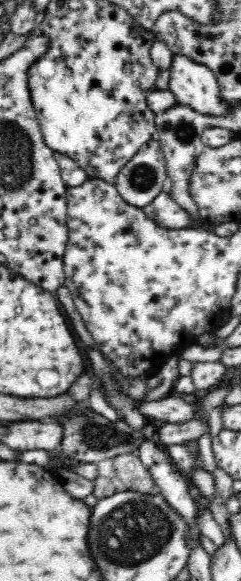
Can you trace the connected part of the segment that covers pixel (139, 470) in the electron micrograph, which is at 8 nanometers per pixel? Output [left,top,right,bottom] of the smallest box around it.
[113,452,154,495]

